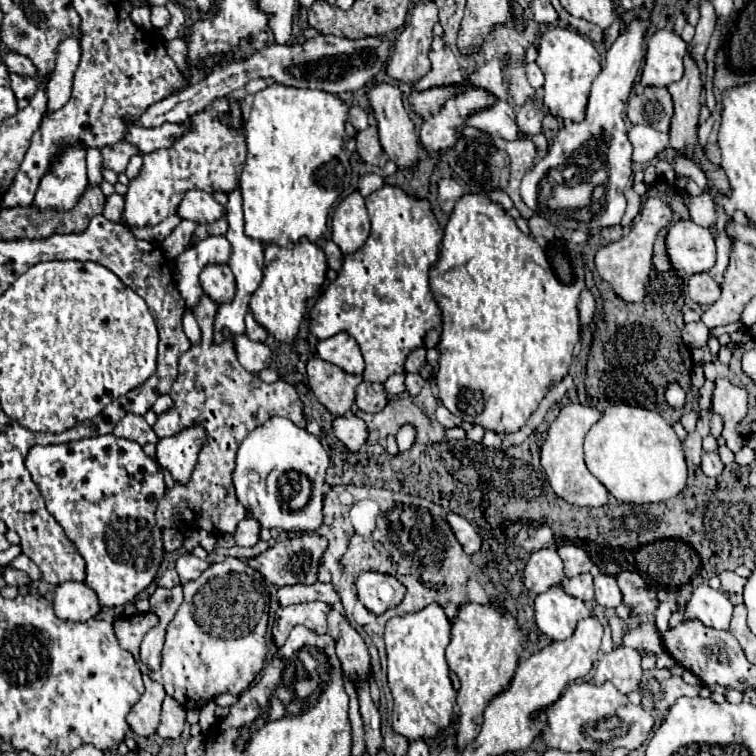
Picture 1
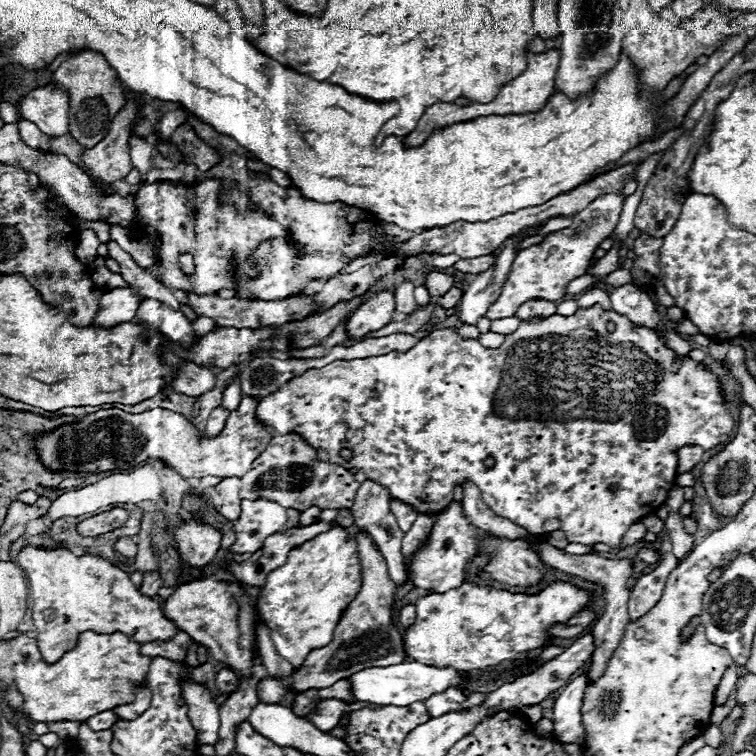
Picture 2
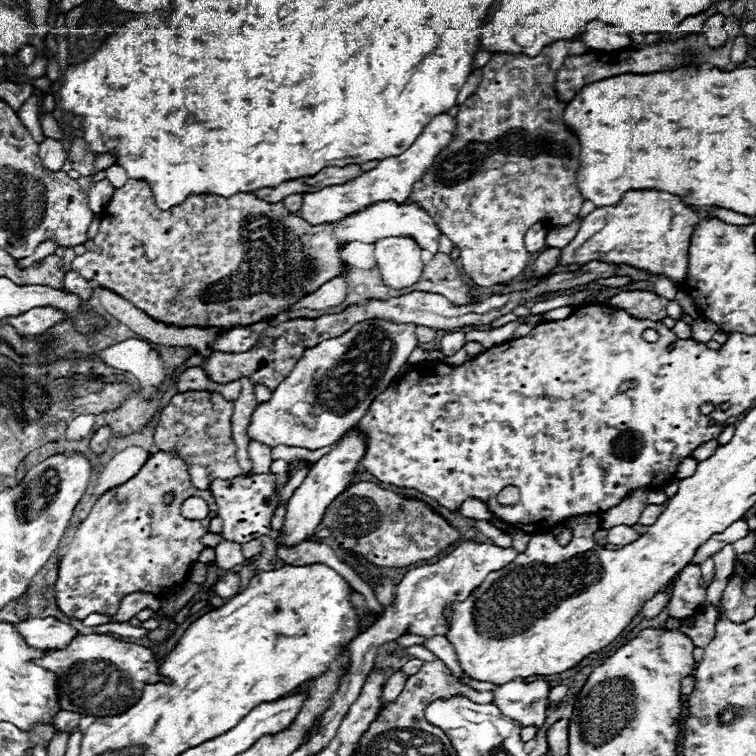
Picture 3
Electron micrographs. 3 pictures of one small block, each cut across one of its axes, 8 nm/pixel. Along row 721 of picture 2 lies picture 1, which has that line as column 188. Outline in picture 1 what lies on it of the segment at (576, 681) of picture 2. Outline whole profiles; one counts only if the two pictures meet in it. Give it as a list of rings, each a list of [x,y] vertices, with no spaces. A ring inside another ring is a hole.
[[[182,554],[182,556],[176,560],[176,572],[178,572],[182,584],[186,584],[186,582],[190,582],[190,580],[196,580],[208,566],[210,566],[210,562],[200,560],[200,558],[196,558],[194,554]]]

